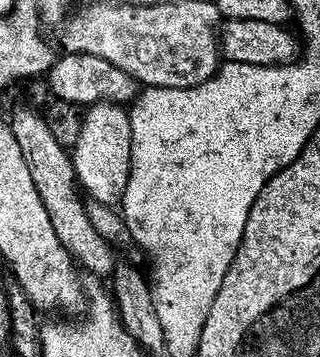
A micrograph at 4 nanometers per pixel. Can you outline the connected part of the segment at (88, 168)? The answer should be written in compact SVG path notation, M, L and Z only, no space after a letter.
M107 102L90 106L83 117L80 138L73 148L78 188L98 204L118 206L129 187L132 159L133 129L130 112L122 105Z

